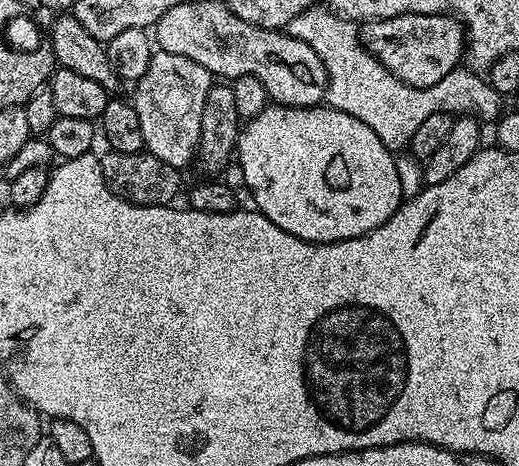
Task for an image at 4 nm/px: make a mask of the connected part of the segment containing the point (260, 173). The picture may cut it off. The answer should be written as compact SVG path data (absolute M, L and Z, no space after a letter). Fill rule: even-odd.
M268 105L264 107L257 116L251 120L248 120L248 122L242 126L241 130L237 132L237 149L235 152L235 161L243 169L243 174L246 178L245 187L247 188L247 191L250 191L250 193L253 194L252 206L256 208L256 210L260 211L261 214L267 216L267 218L269 218L272 223L279 225L279 229L283 229L287 233L291 233L295 237L299 237L308 243L338 243L339 241L354 239L360 235L370 235L370 233L373 232L376 227L382 227L382 225L384 225L384 223L386 223L386 221L388 221L389 218L395 214L398 207L400 207L403 202L403 196L401 194L401 190L399 189L399 173L397 172L397 161L394 152L389 151L387 149L387 145L383 145L383 141L379 141L379 137L375 137L375 132L372 131L368 125L363 125L363 121L359 121L359 117L351 117L351 113L343 113L339 109L335 109L334 107L328 105L318 105L316 107L283 107L280 105Z

